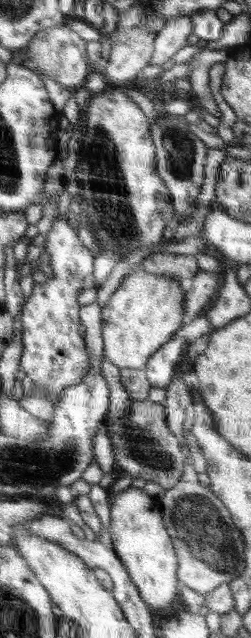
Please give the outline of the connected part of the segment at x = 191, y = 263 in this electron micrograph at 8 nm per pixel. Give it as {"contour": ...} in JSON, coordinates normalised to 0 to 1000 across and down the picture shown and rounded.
{"contour":[[[673,393],[594,398],[570,406],[562,422],[586,428],[685,434],[717,445],[797,425],[777,400],[693,398]]]}

